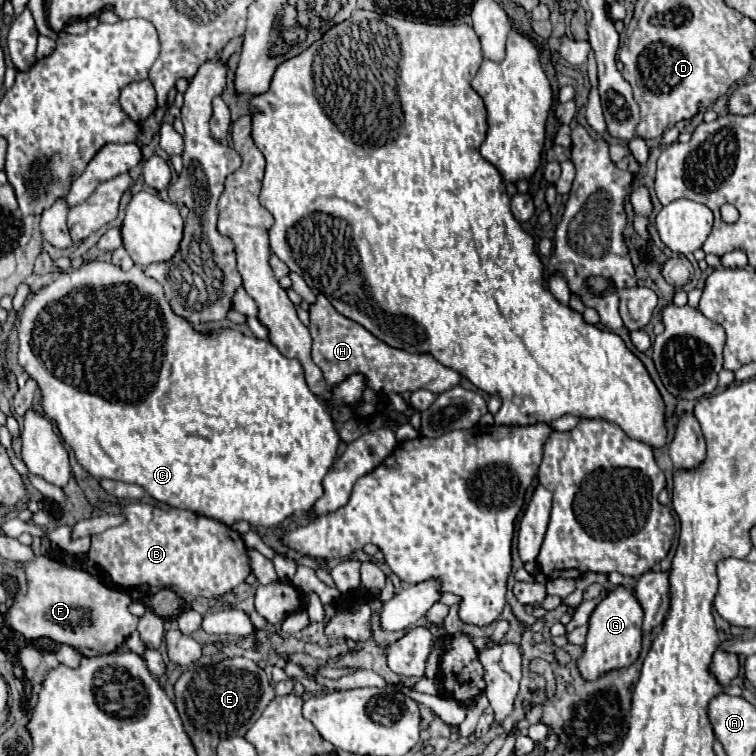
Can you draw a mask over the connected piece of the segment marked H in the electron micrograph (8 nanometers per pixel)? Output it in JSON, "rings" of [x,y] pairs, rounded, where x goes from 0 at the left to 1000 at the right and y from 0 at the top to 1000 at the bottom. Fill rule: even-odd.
{"rings":[[[421,390],[418,403],[410,406],[410,440],[415,448],[413,478],[426,488],[437,512],[447,509],[466,493],[479,493],[487,501],[487,512],[503,522],[513,522],[516,517],[545,520],[553,515],[566,515],[574,522],[582,522],[608,509],[611,501],[606,491],[587,485],[569,467],[540,467],[511,456],[479,430],[450,417],[429,390]]]}

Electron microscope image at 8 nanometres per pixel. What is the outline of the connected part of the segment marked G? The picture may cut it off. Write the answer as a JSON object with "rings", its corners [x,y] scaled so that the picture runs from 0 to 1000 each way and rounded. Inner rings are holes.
{"rings":[[[812,776],[802,792],[786,806],[780,816],[780,832],[775,840],[772,864],[765,872],[765,888],[770,898],[786,901],[812,885],[833,882],[849,858],[849,803],[844,800],[836,782],[828,776]]]}

